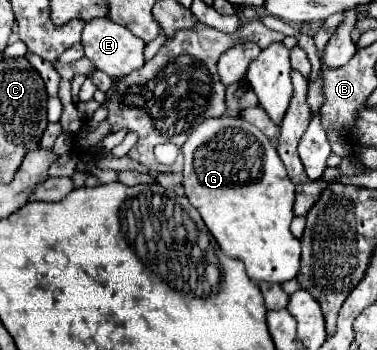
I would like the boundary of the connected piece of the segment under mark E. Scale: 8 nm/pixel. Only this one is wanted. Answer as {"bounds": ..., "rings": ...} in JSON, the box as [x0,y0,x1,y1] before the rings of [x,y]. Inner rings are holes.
{"bounds":[82,17,146,79],"rings":[[[106,17],[92,19],[86,23],[86,27],[82,31],[82,45],[84,45],[86,57],[94,63],[94,67],[98,71],[104,71],[112,79],[122,77],[122,75],[130,75],[132,71],[142,69],[146,63],[144,61],[146,43],[142,39],[138,39],[134,33],[130,33],[128,27],[122,27],[122,25],[106,19]]]}

